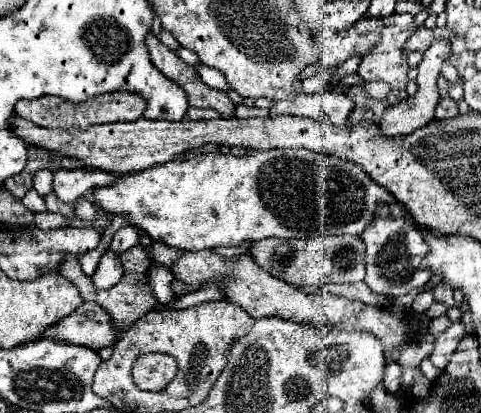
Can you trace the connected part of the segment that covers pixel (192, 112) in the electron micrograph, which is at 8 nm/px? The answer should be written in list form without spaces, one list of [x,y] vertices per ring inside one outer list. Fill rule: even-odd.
[[[188,108],[186,114],[192,120],[200,120],[200,118],[220,118],[220,114],[216,110],[210,110],[210,108]]]

